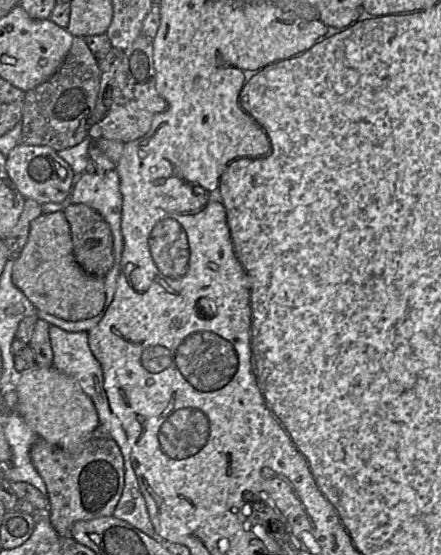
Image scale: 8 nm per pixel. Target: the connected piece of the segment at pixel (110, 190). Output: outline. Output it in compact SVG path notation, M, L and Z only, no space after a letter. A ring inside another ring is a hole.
M112 170L105 175L97 173L87 173L78 175L75 174L72 192L64 201L57 203L45 203L41 205L42 213L53 213L63 211L68 205L75 203L83 203L98 211L109 224L114 246L114 262L109 272L118 271L123 252L123 236L121 232L121 215L122 215L122 194L120 191L120 180L116 170Z

